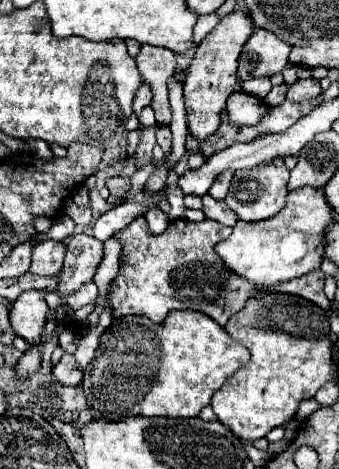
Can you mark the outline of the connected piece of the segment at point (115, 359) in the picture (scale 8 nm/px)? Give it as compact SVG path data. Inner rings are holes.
M173 310L161 324L151 322L147 316L125 316L115 318L113 324L103 332L95 358L85 368L83 392L89 408L95 416L111 420L127 416L165 416L165 418L195 418L209 406L211 396L223 386L223 382L249 362L245 346L235 342L213 318L199 312L177 312Z

